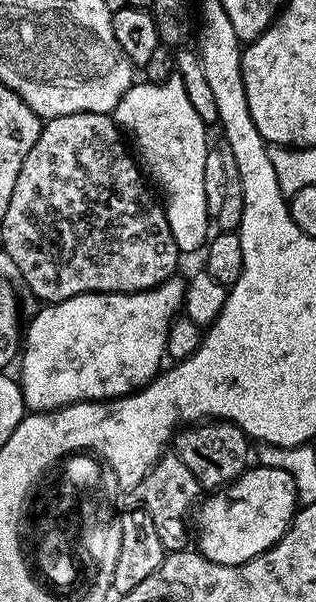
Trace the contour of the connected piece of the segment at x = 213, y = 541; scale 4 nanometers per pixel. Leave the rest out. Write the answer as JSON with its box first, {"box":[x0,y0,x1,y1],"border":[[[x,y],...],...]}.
{"box":[199,466,298,564],"border":[[[252,466],[235,482],[205,495],[199,508],[200,555],[219,564],[245,564],[284,537],[298,511],[296,483],[281,468]]]}

